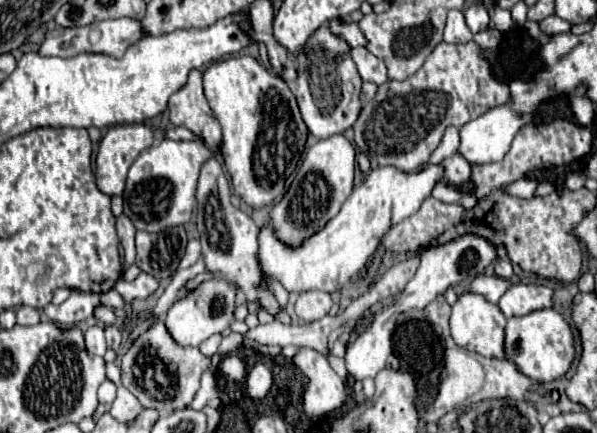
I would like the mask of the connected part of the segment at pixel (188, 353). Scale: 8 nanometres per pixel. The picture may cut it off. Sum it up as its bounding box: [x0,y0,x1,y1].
[120,319,210,413]

